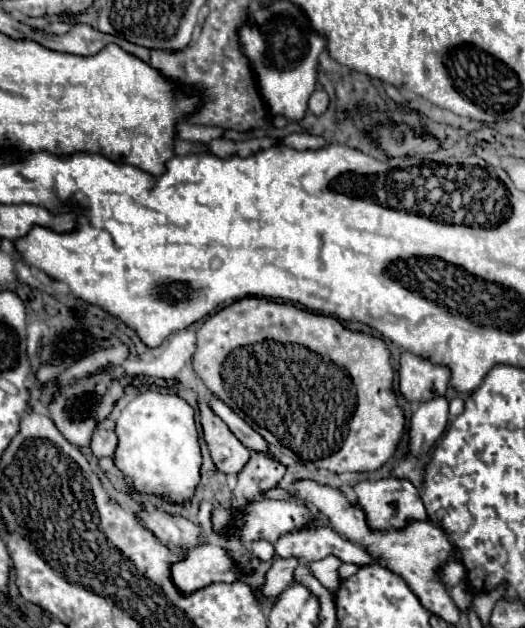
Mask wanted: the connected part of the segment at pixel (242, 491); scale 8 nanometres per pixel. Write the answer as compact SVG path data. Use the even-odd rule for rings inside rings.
M251 451L249 463L241 469L237 487L233 489L231 507L247 507L255 499L263 499L263 495L273 489L281 477L285 475L285 465L273 461L273 453L257 453Z

